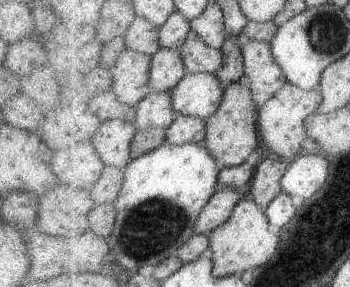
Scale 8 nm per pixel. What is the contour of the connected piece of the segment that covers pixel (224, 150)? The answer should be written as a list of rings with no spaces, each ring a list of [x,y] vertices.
[[[246,80],[237,81],[225,88],[221,109],[207,118],[207,137],[203,146],[217,159],[220,170],[220,185],[243,189],[245,183],[252,181],[255,169],[245,162],[249,155],[259,147],[259,115],[253,91]]]

